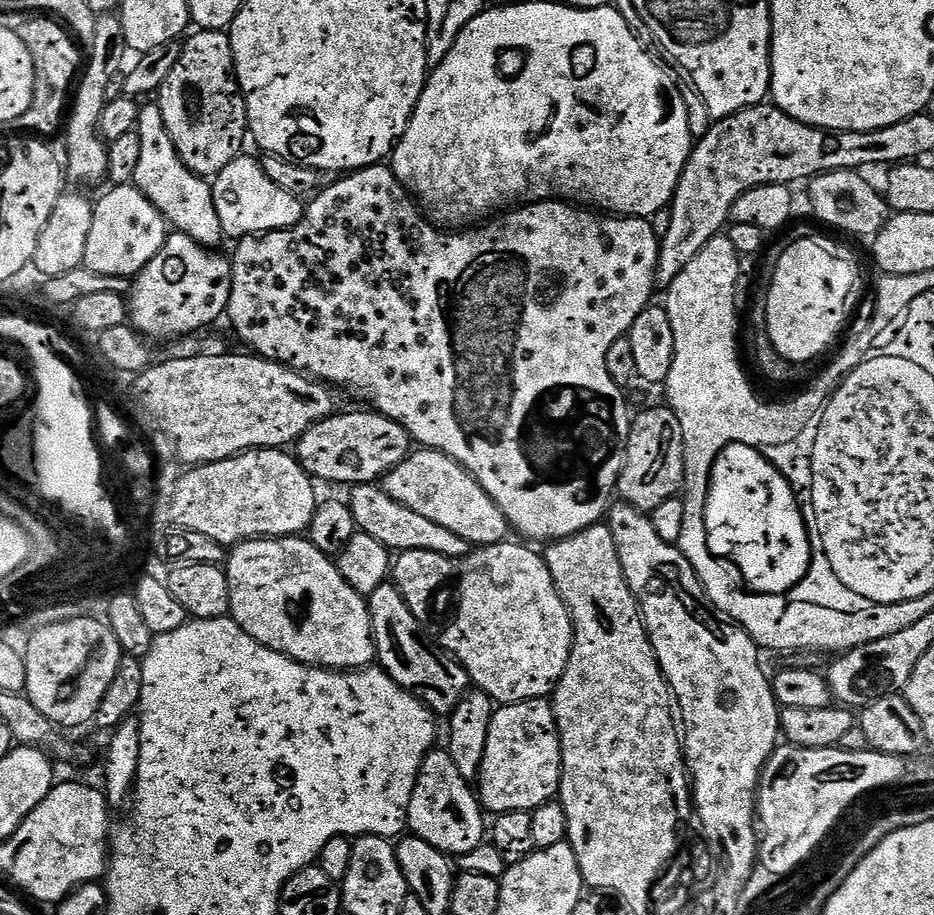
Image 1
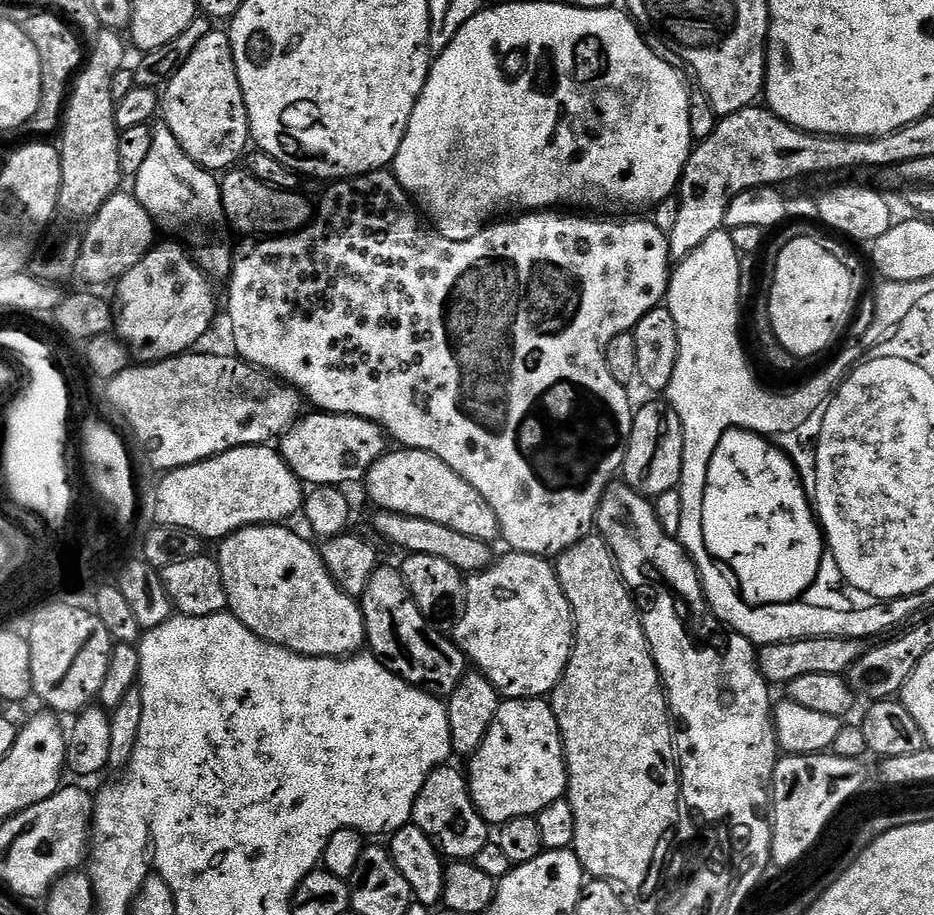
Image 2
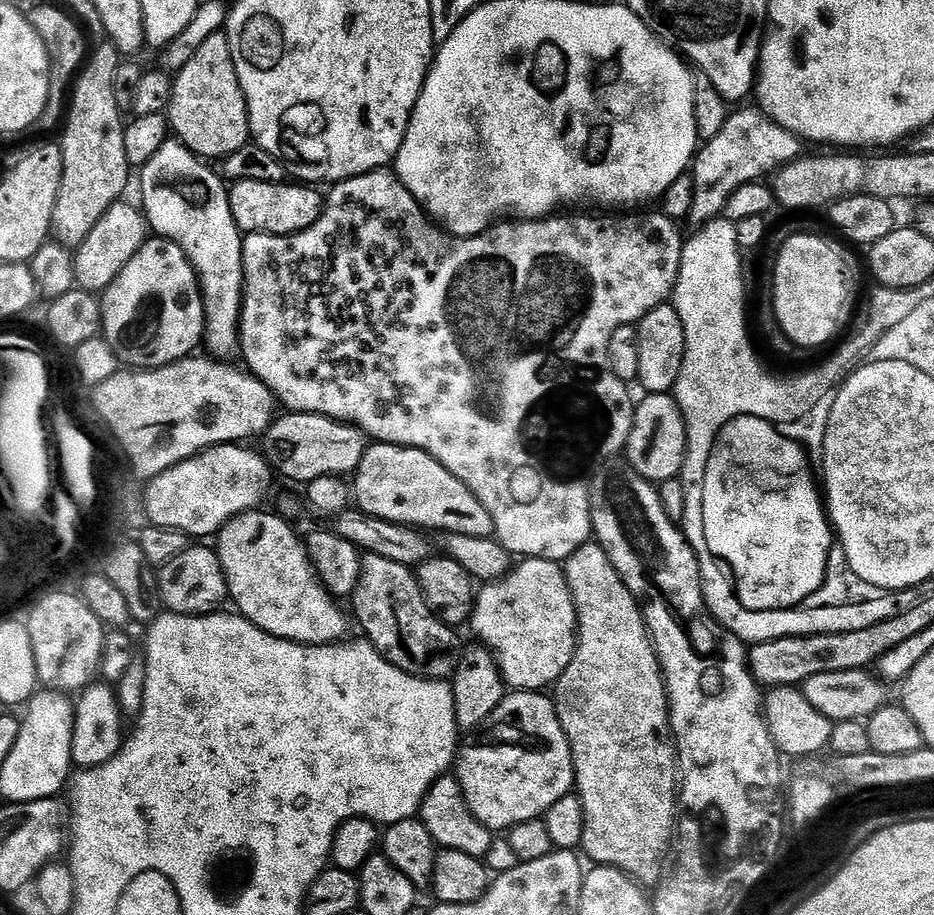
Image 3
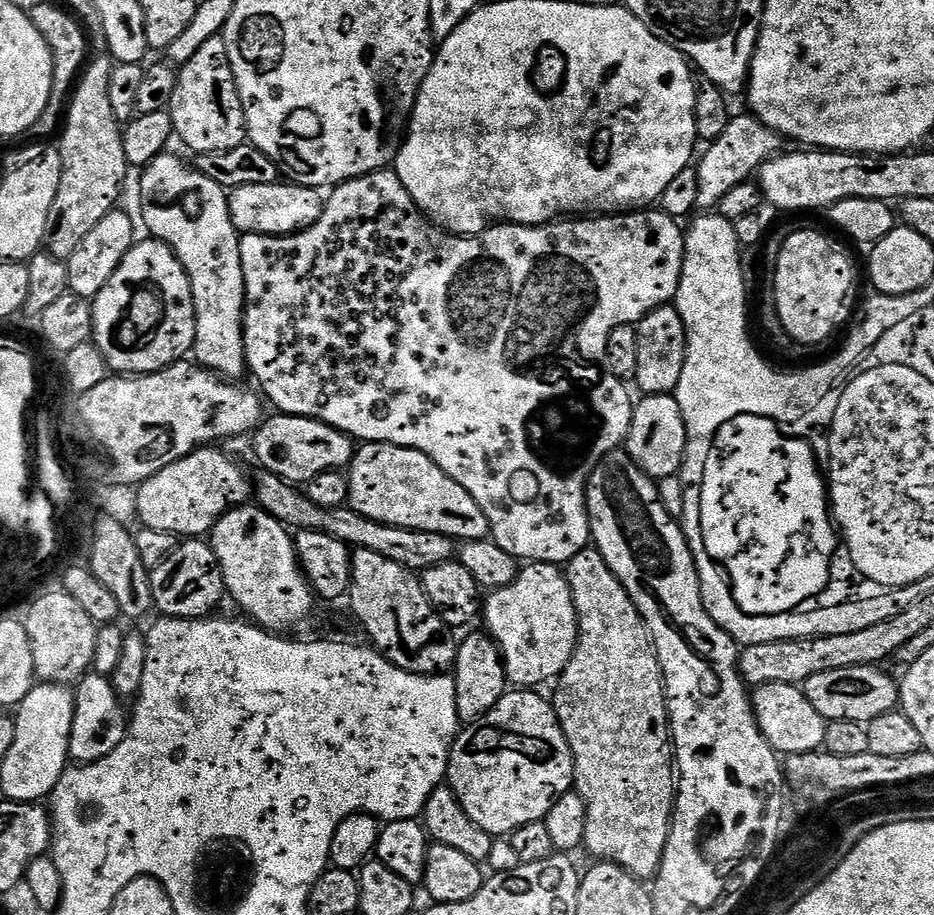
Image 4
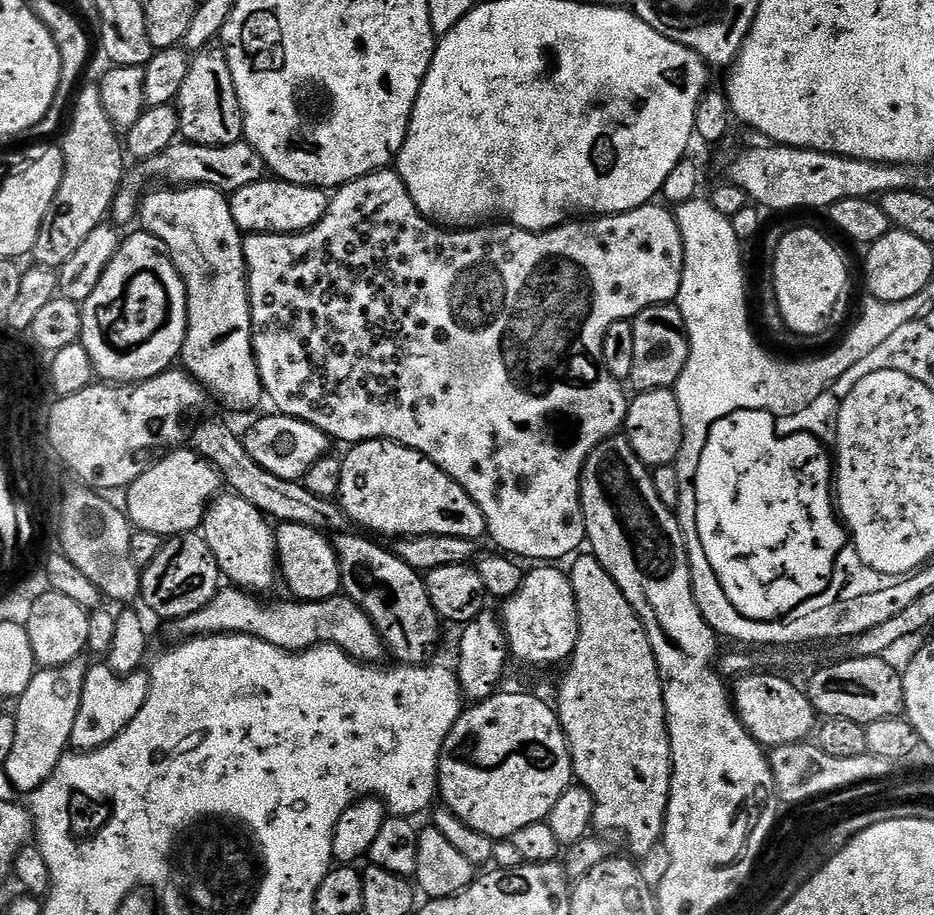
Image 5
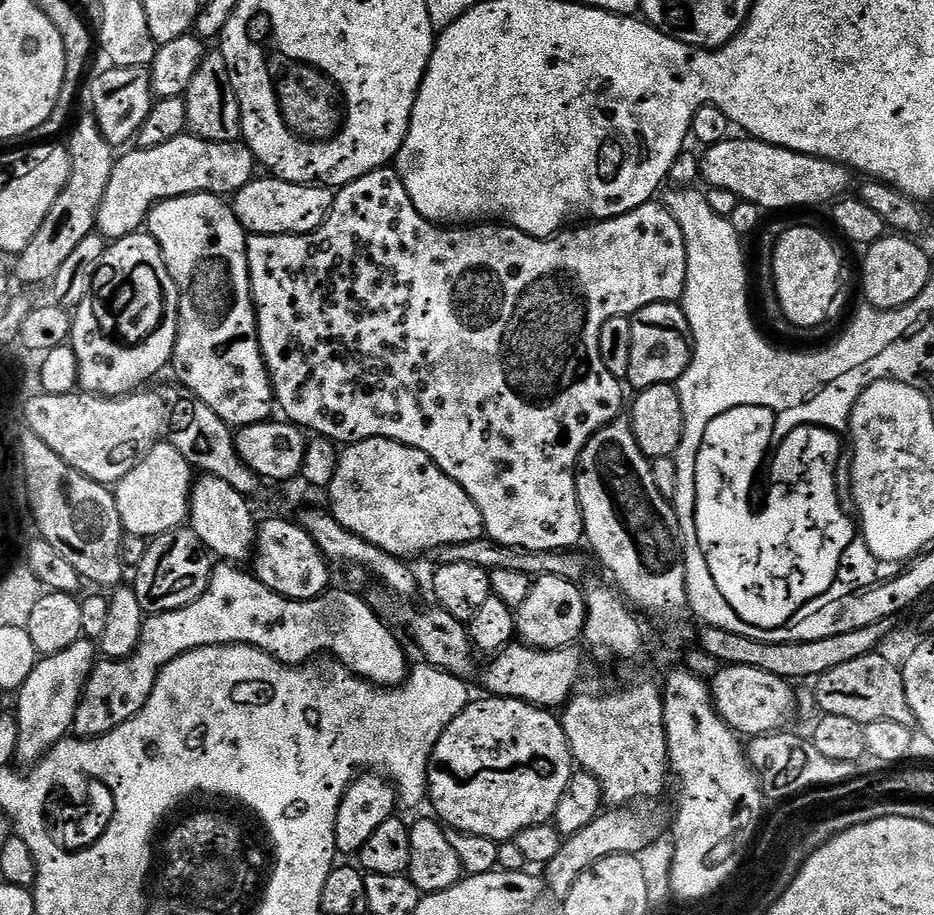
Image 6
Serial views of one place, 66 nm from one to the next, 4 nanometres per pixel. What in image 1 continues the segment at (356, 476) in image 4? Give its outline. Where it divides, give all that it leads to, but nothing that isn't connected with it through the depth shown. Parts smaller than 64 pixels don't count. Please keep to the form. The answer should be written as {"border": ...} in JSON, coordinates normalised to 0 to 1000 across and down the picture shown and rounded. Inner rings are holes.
{"border":[[[451,489],[442,493],[410,521],[409,531],[413,540],[422,544],[422,549],[430,549],[430,553],[439,553],[439,557],[460,566],[460,570],[478,575],[478,579],[490,584],[490,588],[499,588],[503,597],[534,595],[543,587],[540,585],[546,581],[543,566],[527,548],[525,540],[490,504],[464,490]]]}

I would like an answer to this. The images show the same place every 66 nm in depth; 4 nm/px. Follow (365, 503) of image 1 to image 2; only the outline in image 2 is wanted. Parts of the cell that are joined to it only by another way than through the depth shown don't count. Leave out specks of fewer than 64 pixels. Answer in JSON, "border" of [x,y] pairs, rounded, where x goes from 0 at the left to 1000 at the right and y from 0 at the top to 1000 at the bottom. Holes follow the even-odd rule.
{"border":[[[425,560],[401,561],[398,577],[411,590],[416,590],[424,599],[429,599],[433,605],[465,605],[465,610],[473,610],[490,619],[498,627],[518,625],[529,611],[528,596],[516,588],[503,588],[503,584],[495,584],[491,579],[482,579],[482,575],[473,575],[469,570],[456,570],[456,566],[443,566]]]}

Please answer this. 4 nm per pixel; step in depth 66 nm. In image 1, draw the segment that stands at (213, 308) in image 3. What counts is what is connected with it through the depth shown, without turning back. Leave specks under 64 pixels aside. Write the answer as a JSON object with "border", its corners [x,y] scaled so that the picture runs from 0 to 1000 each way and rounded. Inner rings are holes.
{"border":[[[155,113],[150,119],[150,131],[146,134],[147,148],[151,151],[151,168],[148,176],[148,184],[143,187],[142,198],[147,205],[156,212],[165,225],[172,232],[176,239],[187,252],[197,254],[203,260],[224,273],[234,272],[236,266],[242,262],[238,251],[238,243],[233,243],[233,230],[229,230],[229,216],[227,215],[226,200],[217,192],[210,192],[198,181],[182,146],[178,142],[178,129],[173,129],[173,120],[170,113]]]}

